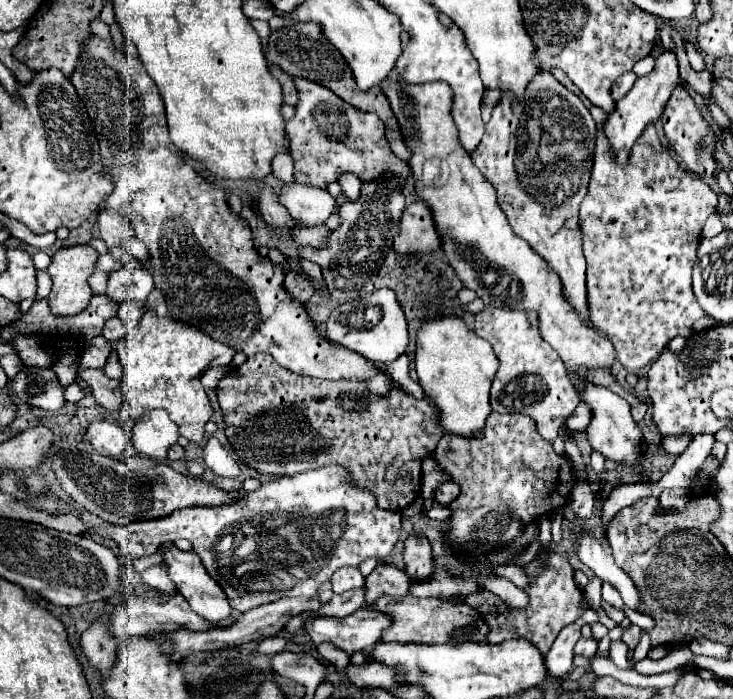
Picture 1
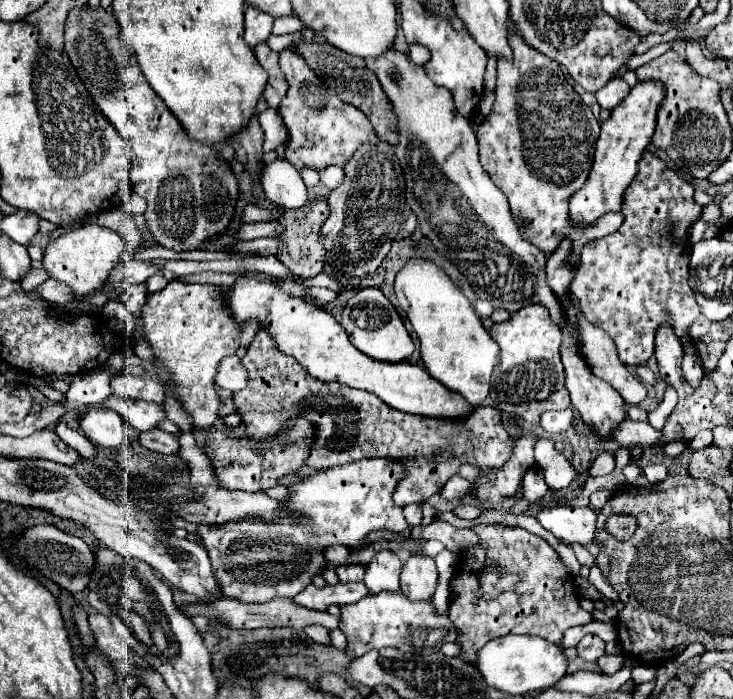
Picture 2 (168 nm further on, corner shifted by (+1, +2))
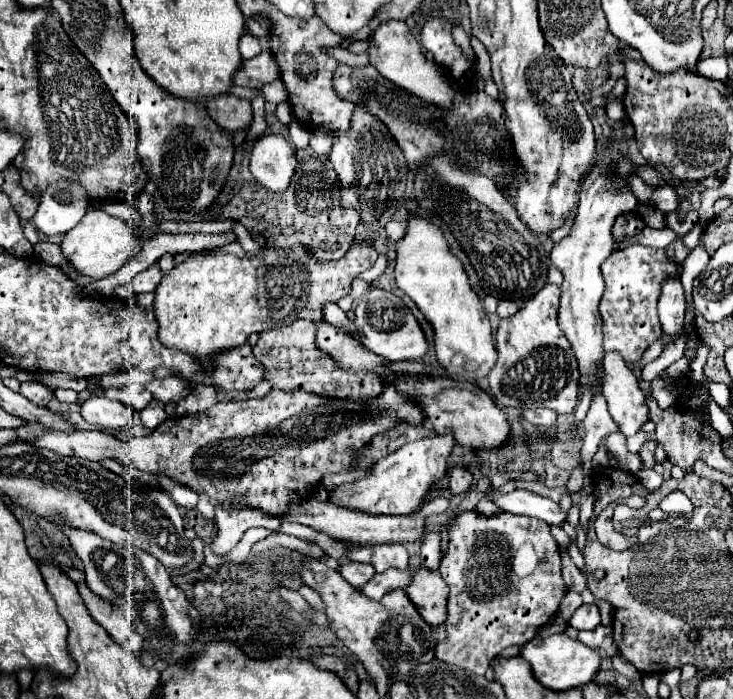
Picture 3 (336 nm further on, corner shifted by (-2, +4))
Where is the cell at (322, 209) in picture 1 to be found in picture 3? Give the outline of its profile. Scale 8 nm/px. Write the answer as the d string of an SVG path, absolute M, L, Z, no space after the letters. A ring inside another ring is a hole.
M263 134L253 142L249 170L267 190L283 192L295 174L295 166L295 148L287 138L279 134Z

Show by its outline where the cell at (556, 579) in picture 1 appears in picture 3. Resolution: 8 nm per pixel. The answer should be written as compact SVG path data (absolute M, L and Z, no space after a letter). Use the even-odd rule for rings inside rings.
M461 512L457 514L457 518L447 526L447 532L449 532L449 550L445 554L445 558L441 560L441 576L443 580L447 582L449 586L449 602L447 602L447 620L445 620L445 628L447 628L447 636L445 640L441 640L437 646L435 646L435 658L443 660L445 664L451 664L451 666L459 666L471 674L477 674L477 676L483 676L489 668L489 662L493 656L497 656L499 652L503 652L505 648L509 646L523 646L527 644L537 632L541 626L545 626L559 610L559 604L567 592L567 586L561 578L561 558L559 558L559 546L555 542L555 538L551 536L549 532L549 524L543 522L543 520L535 520L531 516L517 516L517 514L511 514L511 512L497 512L495 516L485 516L485 514L477 514L477 512Z

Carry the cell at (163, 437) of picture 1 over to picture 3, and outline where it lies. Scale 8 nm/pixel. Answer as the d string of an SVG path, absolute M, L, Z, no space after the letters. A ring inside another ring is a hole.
M127 384L123 388L105 388L103 390L103 396L105 398L111 398L111 400L125 402L135 412L141 412L149 404L149 400L153 398L151 392L143 384Z

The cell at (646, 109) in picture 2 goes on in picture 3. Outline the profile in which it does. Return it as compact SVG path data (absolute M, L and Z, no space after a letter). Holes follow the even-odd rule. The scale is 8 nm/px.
M607 154L601 158L599 166L587 176L583 190L579 192L579 208L577 216L571 228L571 234L557 242L551 250L551 264L561 270L563 284L561 284L561 308L559 308L559 326L563 328L567 340L571 340L575 348L575 356L579 360L581 368L581 386L591 384L595 388L597 380L597 364L603 356L603 334L601 334L601 316L599 316L599 300L603 296L603 276L601 276L601 264L605 258L611 256L615 240L611 236L611 228L615 224L615 218L619 212L633 210L639 202L631 194L627 182L623 176L607 176L607 168L615 164L619 172L627 172L627 176L633 172L633 164L625 158L619 158L617 154Z

